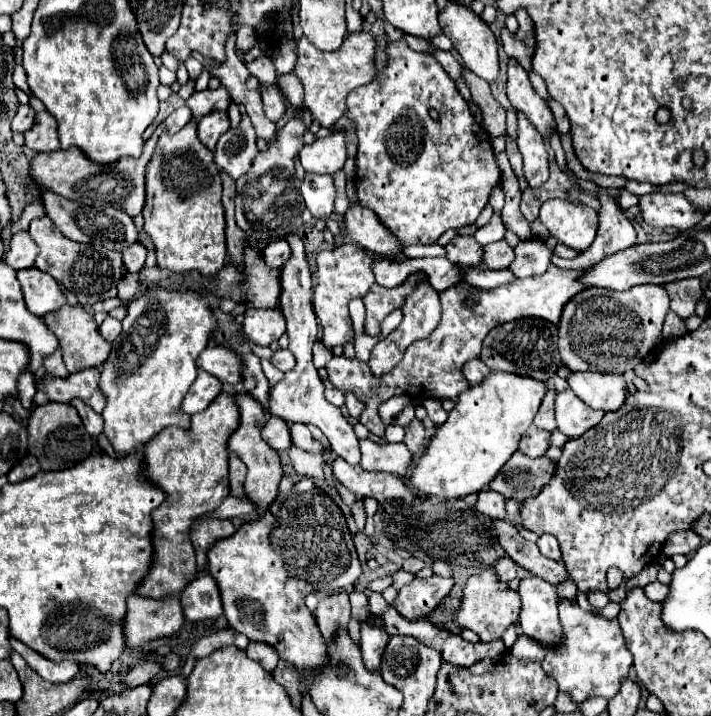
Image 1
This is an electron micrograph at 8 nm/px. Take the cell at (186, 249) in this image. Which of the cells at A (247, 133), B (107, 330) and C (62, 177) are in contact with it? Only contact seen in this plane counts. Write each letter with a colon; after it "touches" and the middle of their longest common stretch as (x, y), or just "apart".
A: touches (215, 162)
B: apart
C: touches (152, 157)

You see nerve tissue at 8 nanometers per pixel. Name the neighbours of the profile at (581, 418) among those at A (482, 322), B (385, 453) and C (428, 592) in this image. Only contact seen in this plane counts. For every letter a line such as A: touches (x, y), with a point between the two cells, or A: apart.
A: apart
B: apart
C: apart

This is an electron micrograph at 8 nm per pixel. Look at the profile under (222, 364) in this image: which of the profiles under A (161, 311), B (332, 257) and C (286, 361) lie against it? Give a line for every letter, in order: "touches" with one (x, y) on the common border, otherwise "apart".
A: touches (198, 357)
B: apart
C: apart

